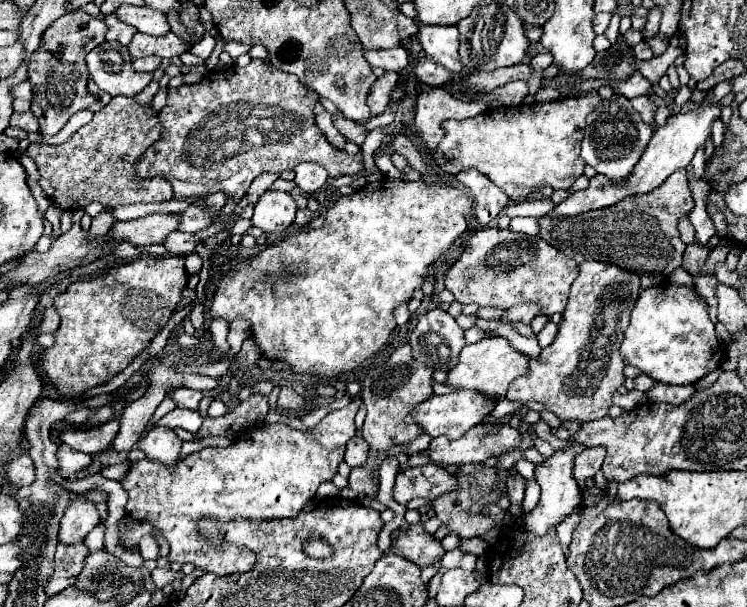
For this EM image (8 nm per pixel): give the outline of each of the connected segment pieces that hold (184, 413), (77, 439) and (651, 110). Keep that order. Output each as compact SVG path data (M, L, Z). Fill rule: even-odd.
M176 407L168 415L164 415L156 425L164 425L164 427L170 427L170 429L182 427L182 429L186 429L190 433L198 433L198 429L202 427L202 421L204 421L204 417L198 411Z
M110 419L108 423L100 427L90 427L90 429L74 429L66 427L60 435L60 441L66 443L74 451L82 451L88 455L94 455L98 451L106 451L116 437L120 427L118 419Z
M640 95L640 97L634 97L632 99L632 105L634 109L642 115L642 121L646 125L650 125L650 129L656 129L656 121L654 121L654 113L656 113L656 105L646 97L646 95Z

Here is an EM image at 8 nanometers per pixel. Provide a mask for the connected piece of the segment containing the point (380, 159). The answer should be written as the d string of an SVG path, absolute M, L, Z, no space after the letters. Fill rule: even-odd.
M378 153L378 155L374 157L374 161L376 161L376 165L378 165L384 173L388 173L388 177L394 177L394 179L404 179L404 173L402 173L402 171L398 171L398 169L392 165L392 161L390 161L390 157L388 157L388 155Z

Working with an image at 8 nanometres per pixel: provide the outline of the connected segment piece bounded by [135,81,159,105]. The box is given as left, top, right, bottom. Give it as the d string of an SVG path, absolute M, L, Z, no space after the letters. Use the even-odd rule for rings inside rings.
M152 81L142 92L135 96L136 101L141 105L150 103L159 90L158 82Z

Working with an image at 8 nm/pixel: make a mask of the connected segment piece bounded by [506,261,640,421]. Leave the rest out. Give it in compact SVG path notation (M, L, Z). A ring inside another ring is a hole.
M586 261L580 265L580 275L572 283L570 299L566 305L566 311L562 313L562 323L558 329L558 335L554 343L546 349L542 349L540 357L530 359L530 367L526 375L514 379L510 383L510 389L506 397L510 401L538 401L544 405L544 409L552 411L560 421L566 419L582 419L582 421L594 421L604 415L608 415L608 407L612 405L612 393L622 385L624 379L624 361L620 357L620 343L628 325L630 311L638 299L640 289L640 277L618 269L610 263L596 263Z

